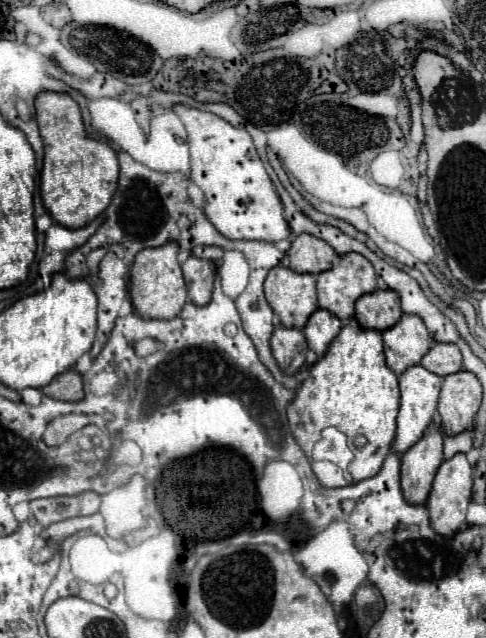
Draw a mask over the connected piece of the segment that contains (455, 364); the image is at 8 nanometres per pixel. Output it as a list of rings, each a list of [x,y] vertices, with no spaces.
[[[436,342],[426,356],[420,362],[426,370],[438,374],[438,376],[448,376],[458,370],[462,370],[462,354],[458,352],[456,344],[442,344]]]

